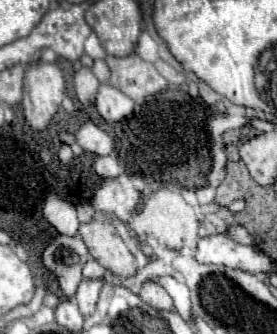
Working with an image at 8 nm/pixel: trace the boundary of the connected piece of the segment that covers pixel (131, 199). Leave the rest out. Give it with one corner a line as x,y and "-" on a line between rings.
128,174
118,176
116,180
104,180
92,198
92,206
100,212
110,212
122,222
128,222
136,212
140,192
134,188

